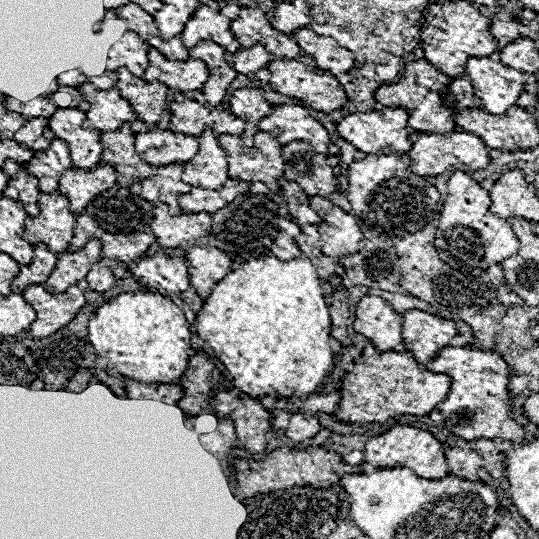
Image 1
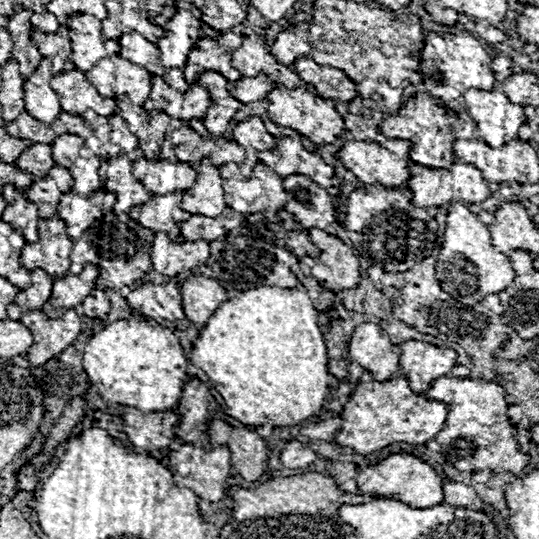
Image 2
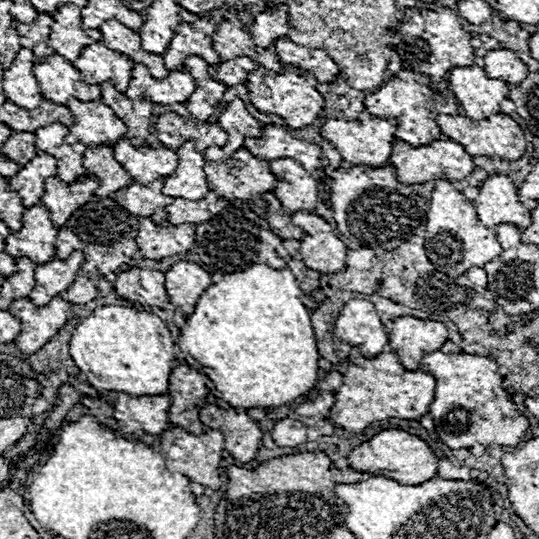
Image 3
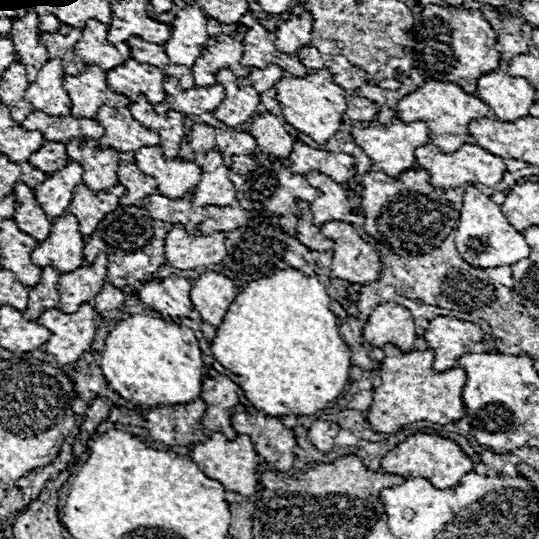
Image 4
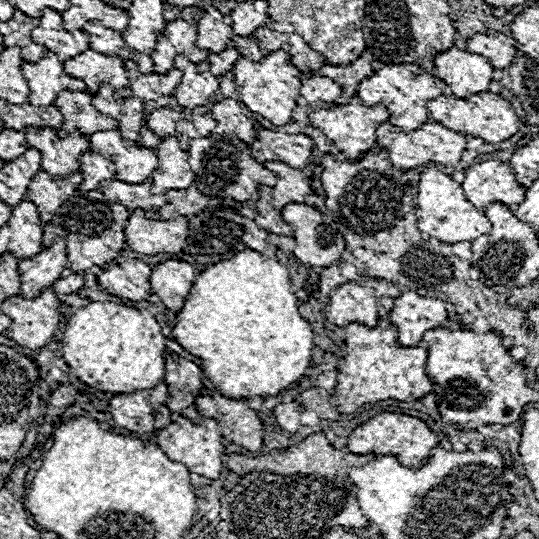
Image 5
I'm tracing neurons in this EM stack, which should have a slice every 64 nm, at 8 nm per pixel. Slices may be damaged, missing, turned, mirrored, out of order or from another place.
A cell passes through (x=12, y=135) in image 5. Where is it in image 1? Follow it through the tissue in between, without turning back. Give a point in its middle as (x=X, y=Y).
(x=36, y=136)

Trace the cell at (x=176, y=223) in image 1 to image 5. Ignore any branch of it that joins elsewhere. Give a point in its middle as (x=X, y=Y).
(x=149, y=237)

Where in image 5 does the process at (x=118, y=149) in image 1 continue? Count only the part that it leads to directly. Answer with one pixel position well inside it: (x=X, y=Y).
(x=95, y=169)

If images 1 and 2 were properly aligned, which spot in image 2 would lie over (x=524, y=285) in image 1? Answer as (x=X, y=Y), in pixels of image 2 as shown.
(x=519, y=318)

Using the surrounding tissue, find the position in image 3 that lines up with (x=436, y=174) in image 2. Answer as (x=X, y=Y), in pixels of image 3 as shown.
(x=417, y=151)

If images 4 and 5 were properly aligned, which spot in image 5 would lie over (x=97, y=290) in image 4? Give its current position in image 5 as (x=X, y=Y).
(x=56, y=277)

